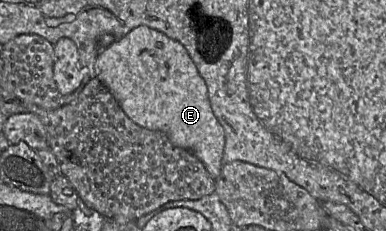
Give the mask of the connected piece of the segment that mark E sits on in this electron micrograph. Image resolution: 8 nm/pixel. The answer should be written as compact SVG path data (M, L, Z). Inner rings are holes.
M145 25L137 26L108 48L100 50L95 72L133 122L143 128L165 133L175 146L199 158L215 180L219 177L224 165L225 132L213 113L206 82L181 43Z

